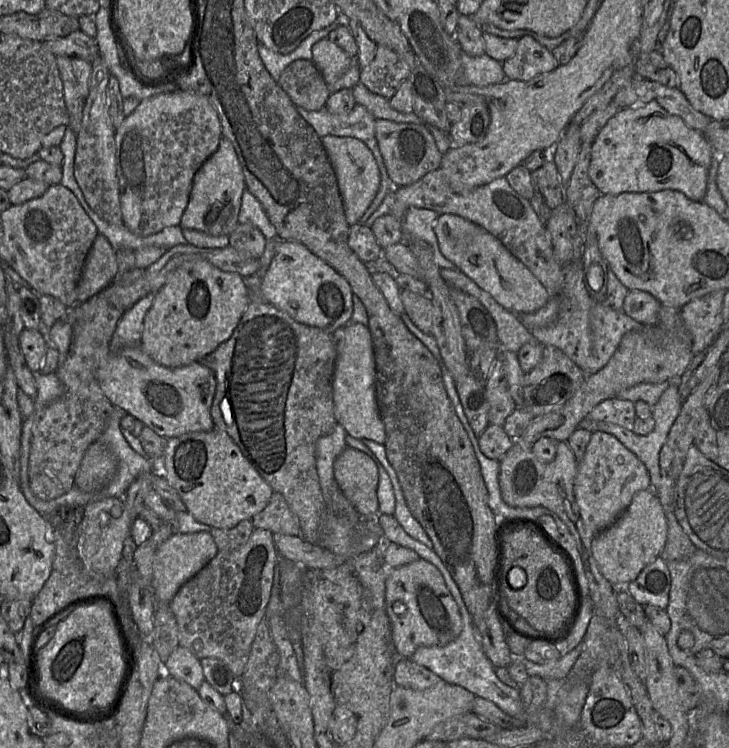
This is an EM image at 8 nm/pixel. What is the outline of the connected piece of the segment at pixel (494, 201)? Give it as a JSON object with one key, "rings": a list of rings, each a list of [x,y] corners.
{"rings":[[[437,169],[428,172],[413,184],[395,189],[390,214],[401,222],[411,207],[427,208],[439,215],[456,214],[483,227],[498,238],[548,292],[559,294],[564,283],[565,267],[554,256],[550,232],[537,216],[530,200],[519,195],[510,186],[506,176],[466,193],[456,193],[450,188],[444,173]]]}

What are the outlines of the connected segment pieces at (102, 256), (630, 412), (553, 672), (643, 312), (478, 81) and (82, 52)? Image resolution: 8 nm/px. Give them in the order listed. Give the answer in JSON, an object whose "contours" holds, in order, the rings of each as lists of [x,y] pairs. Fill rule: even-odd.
{"contours":[[[[98,233],[84,261],[75,290],[76,303],[86,301],[102,291],[117,274],[116,250],[104,235]]],[[[619,397],[609,398],[596,405],[586,418],[597,422],[613,423],[632,430],[636,419],[635,402]]],[[[584,637],[581,641],[581,644],[578,647],[576,647],[572,651],[566,653],[565,655],[561,655],[560,658],[556,661],[550,661],[550,662],[547,662],[544,664],[538,664],[538,663],[529,661],[528,659],[526,659],[525,656],[513,657],[513,661],[520,661],[521,663],[523,663],[529,676],[539,676],[542,679],[544,679],[545,681],[547,681],[549,679],[563,679],[568,676],[569,672],[571,671],[572,667],[574,666],[575,662],[577,661],[577,659],[582,651],[583,640],[584,640]]],[[[632,290],[626,295],[622,310],[634,321],[642,325],[654,325],[659,320],[660,302],[651,294]]],[[[462,51],[462,65],[466,84],[488,86],[503,82],[506,78],[501,64],[502,62],[486,54],[472,57]]],[[[81,30],[74,31],[65,37],[43,41],[42,45],[55,56],[76,57],[90,63],[100,56],[95,39]]]]}

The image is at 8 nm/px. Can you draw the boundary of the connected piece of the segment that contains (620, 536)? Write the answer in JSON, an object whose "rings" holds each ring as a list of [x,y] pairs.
{"rings":[[[649,488],[639,491],[619,518],[593,538],[592,552],[604,577],[615,588],[625,588],[647,565],[661,556],[667,537],[664,508],[655,491]]]}

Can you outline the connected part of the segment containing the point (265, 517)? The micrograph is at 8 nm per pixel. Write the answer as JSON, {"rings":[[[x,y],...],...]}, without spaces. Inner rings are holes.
{"rings":[[[273,492],[269,504],[252,518],[255,529],[265,529],[273,534],[301,536],[298,518],[289,508],[285,498]]]}

